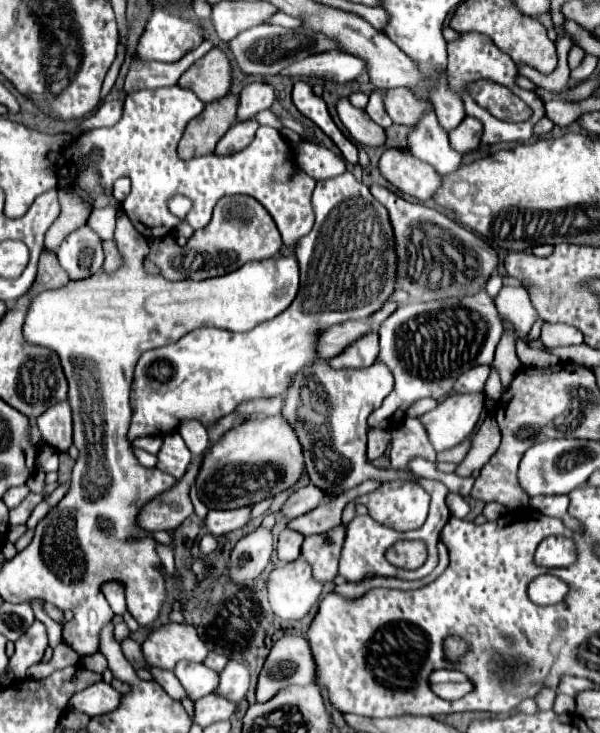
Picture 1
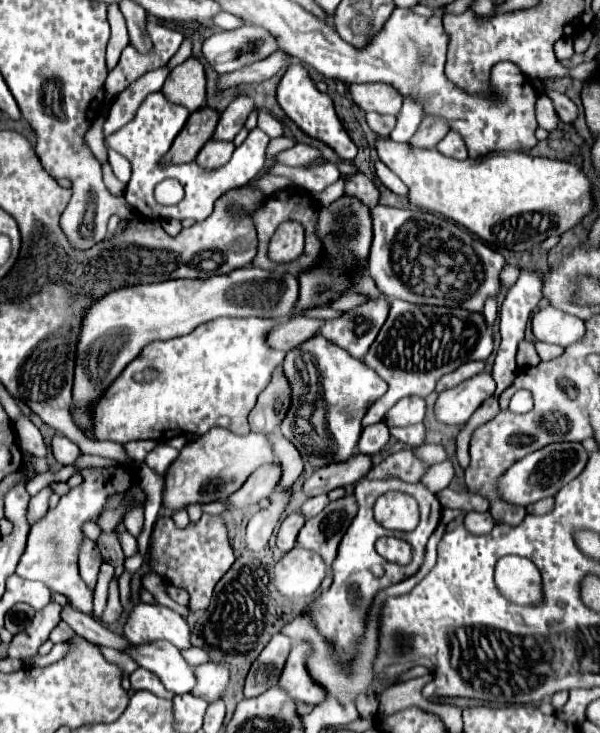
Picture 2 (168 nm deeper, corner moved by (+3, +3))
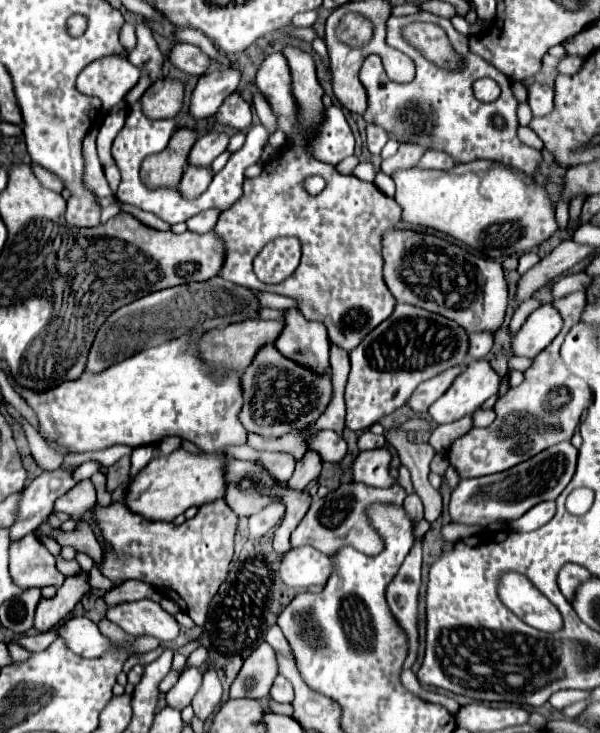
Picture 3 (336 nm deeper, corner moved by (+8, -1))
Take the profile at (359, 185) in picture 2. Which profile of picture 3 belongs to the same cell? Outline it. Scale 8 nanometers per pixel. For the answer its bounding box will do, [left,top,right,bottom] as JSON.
[217,48,401,352]

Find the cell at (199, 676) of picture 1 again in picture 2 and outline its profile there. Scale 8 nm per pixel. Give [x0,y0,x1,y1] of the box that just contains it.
[124,640,194,694]

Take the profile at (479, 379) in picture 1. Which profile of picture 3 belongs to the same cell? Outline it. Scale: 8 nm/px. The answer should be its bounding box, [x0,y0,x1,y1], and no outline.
[409,366,463,412]

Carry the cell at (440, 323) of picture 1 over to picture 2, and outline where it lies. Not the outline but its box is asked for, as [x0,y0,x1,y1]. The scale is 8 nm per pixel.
[362,300,492,426]

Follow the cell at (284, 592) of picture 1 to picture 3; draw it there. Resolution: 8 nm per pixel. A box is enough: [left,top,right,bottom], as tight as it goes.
[279,546,331,590]

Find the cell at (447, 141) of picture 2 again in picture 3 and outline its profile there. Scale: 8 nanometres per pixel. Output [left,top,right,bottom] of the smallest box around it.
[419,150,455,170]

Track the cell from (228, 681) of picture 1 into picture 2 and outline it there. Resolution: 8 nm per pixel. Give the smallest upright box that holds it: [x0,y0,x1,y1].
[190,662,230,702]

